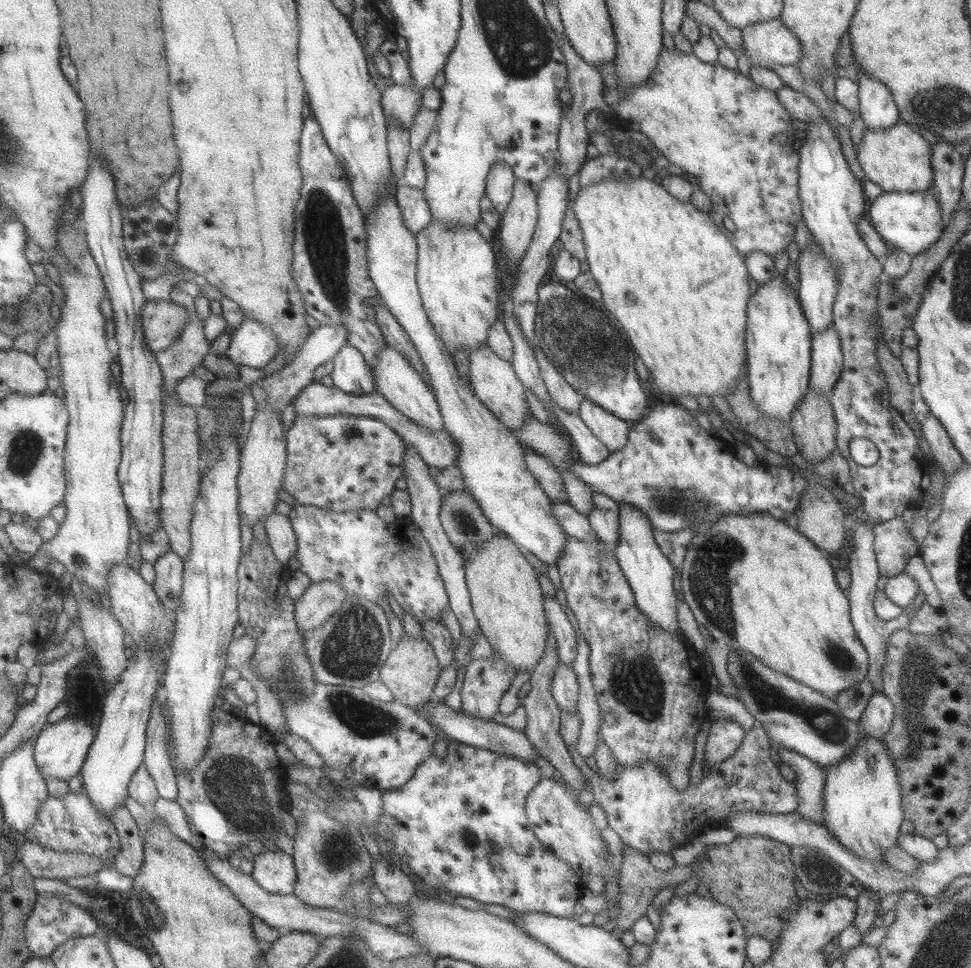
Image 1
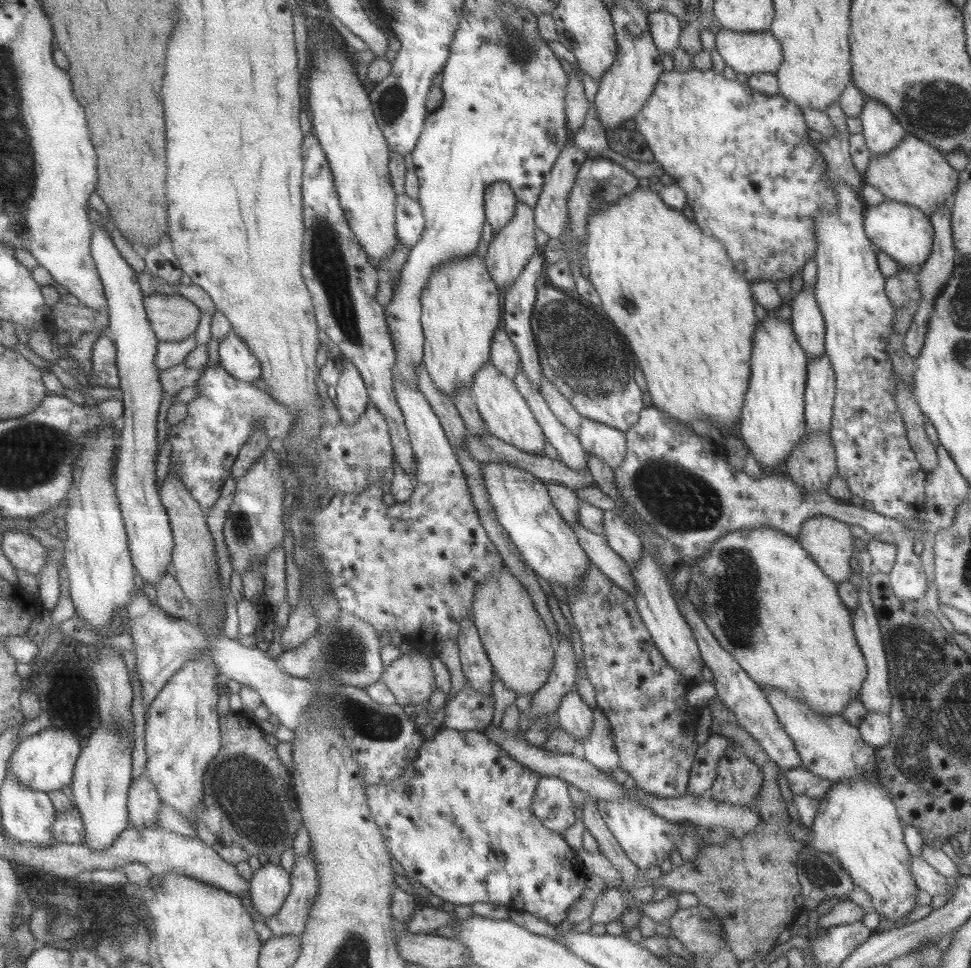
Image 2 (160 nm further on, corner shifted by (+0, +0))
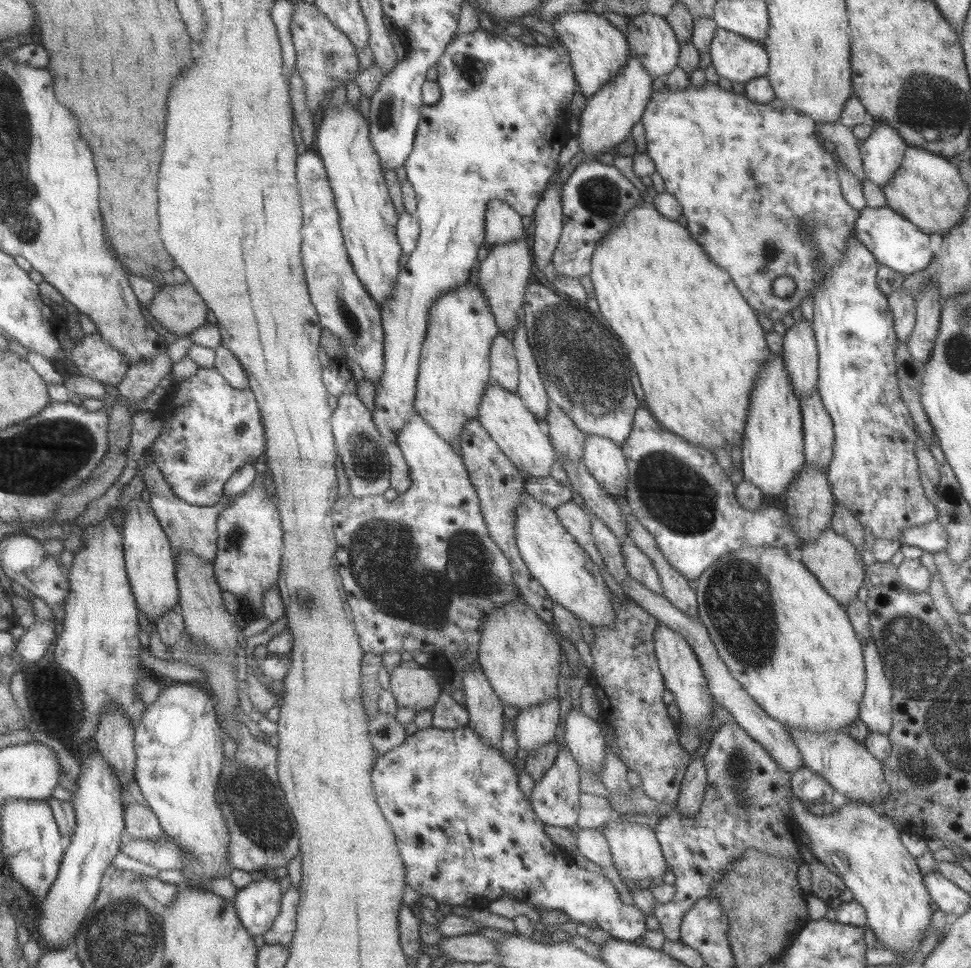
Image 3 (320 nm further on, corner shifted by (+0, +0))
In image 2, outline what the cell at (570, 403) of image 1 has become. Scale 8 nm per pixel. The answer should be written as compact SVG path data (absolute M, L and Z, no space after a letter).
M541 376L541 381L539 381L538 390L541 397L545 400L547 407L549 407L549 411L553 413L565 429L571 431L571 433L576 436L582 418L579 417L579 414L577 414L575 408L571 406L571 403L569 403L569 401L555 389L555 386L551 385L543 376Z

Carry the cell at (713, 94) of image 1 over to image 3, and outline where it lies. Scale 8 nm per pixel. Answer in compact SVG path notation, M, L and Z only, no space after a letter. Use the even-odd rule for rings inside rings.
M705 82L700 87L691 84L683 90L663 89L653 92L645 110L642 112L640 122L644 127L646 138L646 154L653 161L655 172L660 174L664 182L664 190L672 194L679 202L682 215L687 222L687 230L694 240L704 250L708 259L724 270L735 285L736 290L741 293L743 300L749 308L763 312L769 320L775 322L781 320L786 312L799 307L801 301L808 294L813 297L815 286L822 282L822 278L832 269L836 262L844 258L847 250L848 238L854 232L854 222L859 211L853 210L843 198L840 191L840 182L836 160L833 159L834 151L824 143L817 135L817 124L808 116L789 108L779 99L773 99L767 104L757 104L747 100L743 94L738 95L733 91L723 90L717 86ZM778 276L789 276L796 284L793 293L787 297L780 298L771 292L771 283Z

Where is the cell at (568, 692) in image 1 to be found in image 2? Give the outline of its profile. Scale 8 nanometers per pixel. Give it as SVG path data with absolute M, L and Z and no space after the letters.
M575 687L568 690L556 708L556 721L577 742L581 742L592 729L592 710L579 697Z

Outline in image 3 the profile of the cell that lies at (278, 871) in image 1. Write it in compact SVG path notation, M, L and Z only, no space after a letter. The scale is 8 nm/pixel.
M263 878L249 884L245 889L238 890L233 899L241 923L255 936L271 930L274 919L278 917L282 904L279 881L278 878Z

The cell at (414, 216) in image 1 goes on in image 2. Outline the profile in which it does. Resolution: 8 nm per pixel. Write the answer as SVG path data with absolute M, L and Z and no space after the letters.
M402 193L395 199L396 237L407 248L411 248L420 238L424 218L418 199Z

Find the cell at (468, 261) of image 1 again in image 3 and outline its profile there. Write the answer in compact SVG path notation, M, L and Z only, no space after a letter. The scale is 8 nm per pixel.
M469 281L438 296L431 305L426 335L420 348L413 409L449 444L459 438L465 422L477 418L483 391L491 382L490 346L498 334L499 329L480 288L472 287Z

